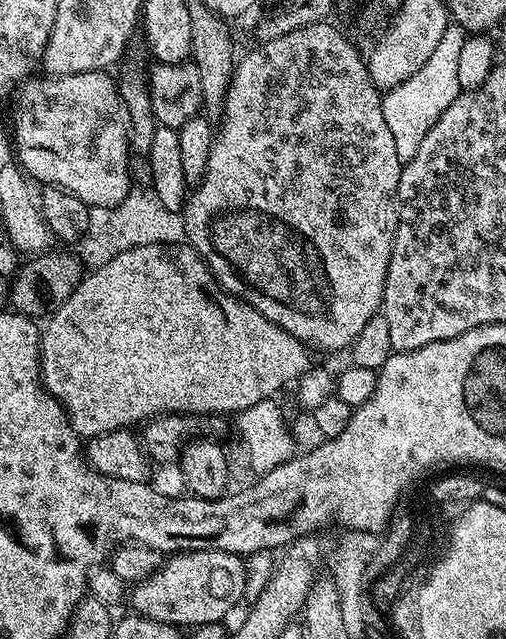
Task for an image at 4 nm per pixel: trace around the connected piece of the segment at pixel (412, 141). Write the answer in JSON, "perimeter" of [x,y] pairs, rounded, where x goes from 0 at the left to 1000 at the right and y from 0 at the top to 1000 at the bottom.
{"perimeter":[[[891,38],[875,50],[875,63],[860,74],[860,81],[820,113],[820,119],[804,119],[796,131],[759,142],[753,155],[757,188],[765,188],[765,200],[781,219],[781,238],[789,238],[794,255],[808,254],[820,238],[828,238],[828,225],[836,225],[836,213],[852,207],[860,188],[875,182],[875,175],[911,149],[915,136],[907,131],[907,81],[915,75],[921,49],[911,41]]]}

